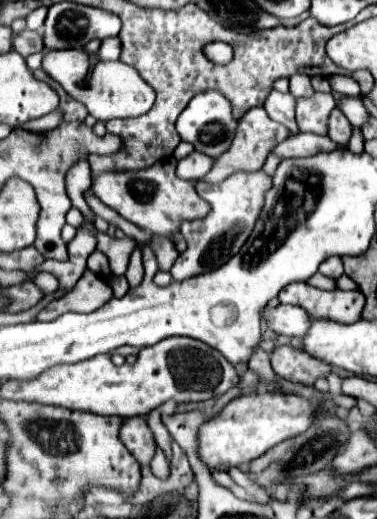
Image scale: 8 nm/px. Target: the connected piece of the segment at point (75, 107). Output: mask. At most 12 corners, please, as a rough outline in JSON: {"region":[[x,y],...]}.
{"region":[[48,81],[60,95],[64,121],[84,121],[88,111],[80,101],[64,93],[56,81]]}

